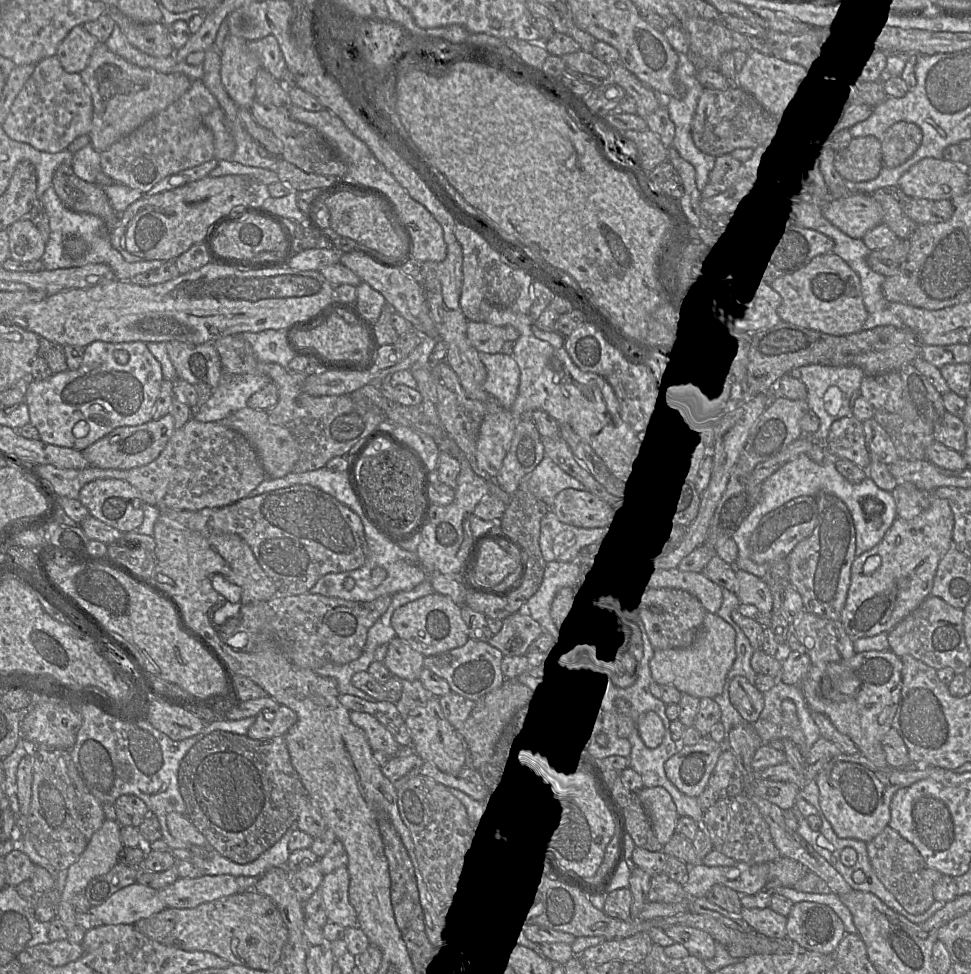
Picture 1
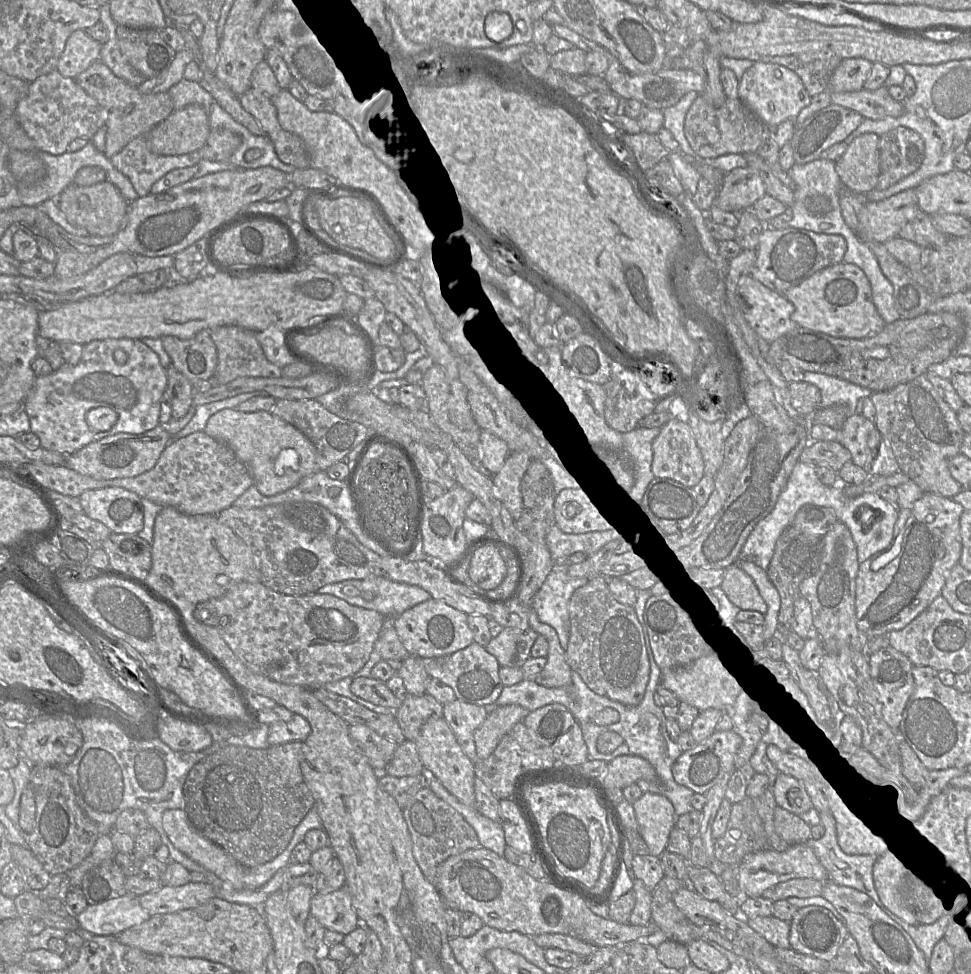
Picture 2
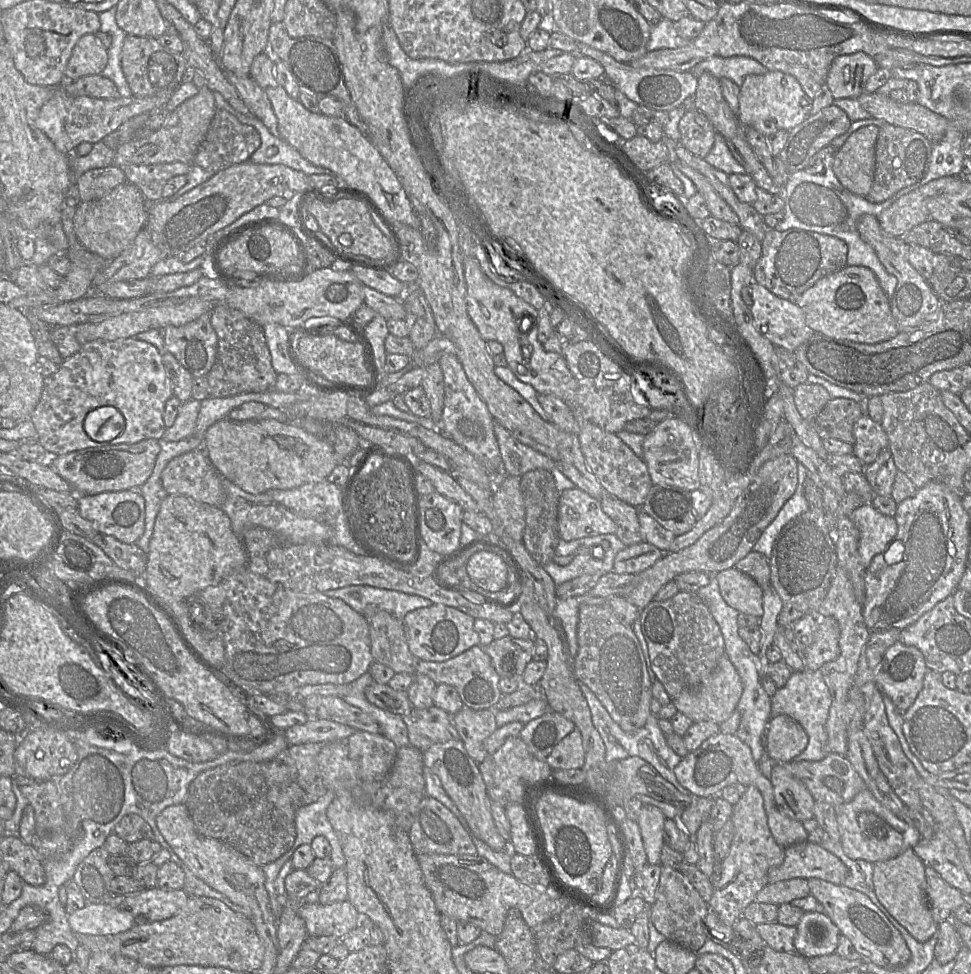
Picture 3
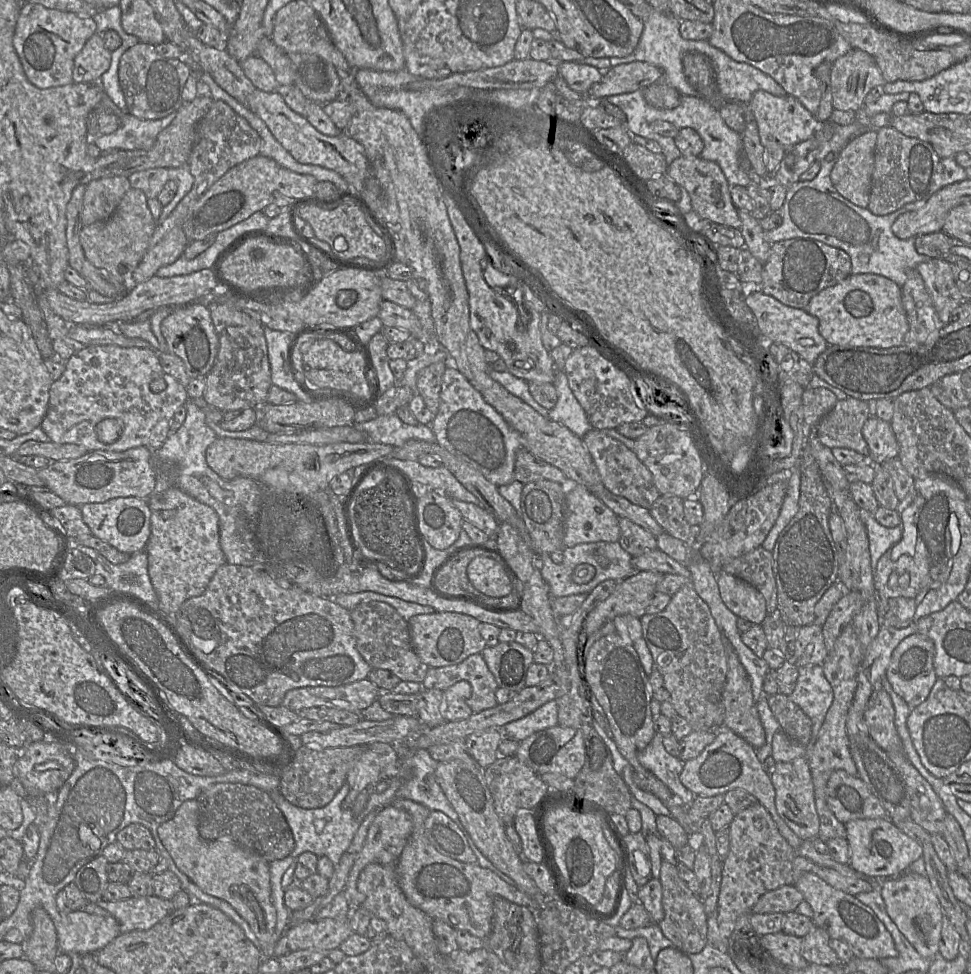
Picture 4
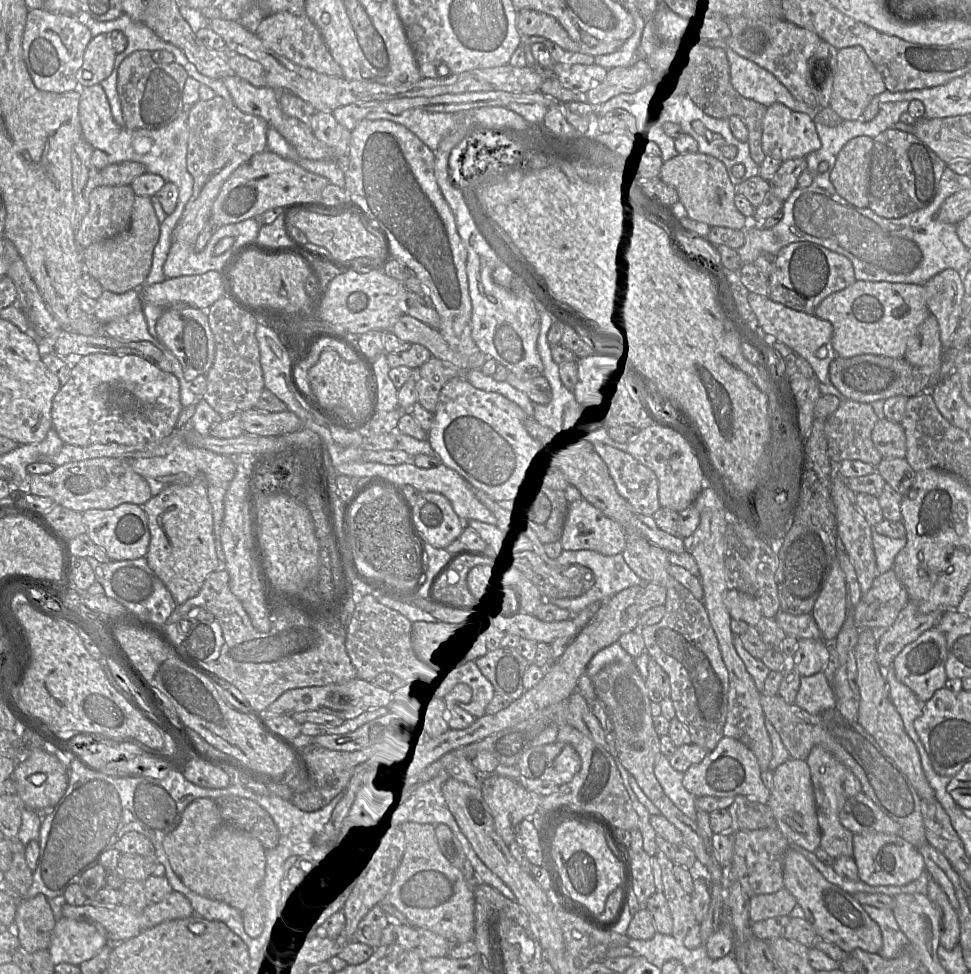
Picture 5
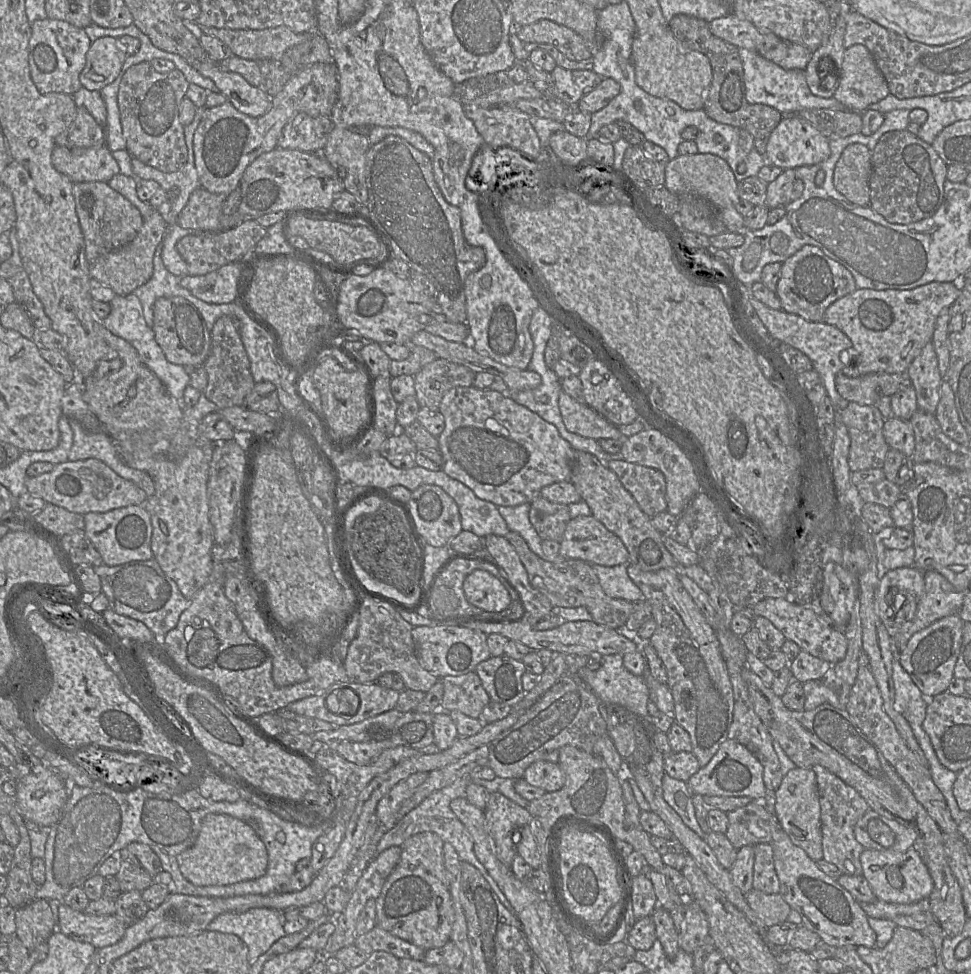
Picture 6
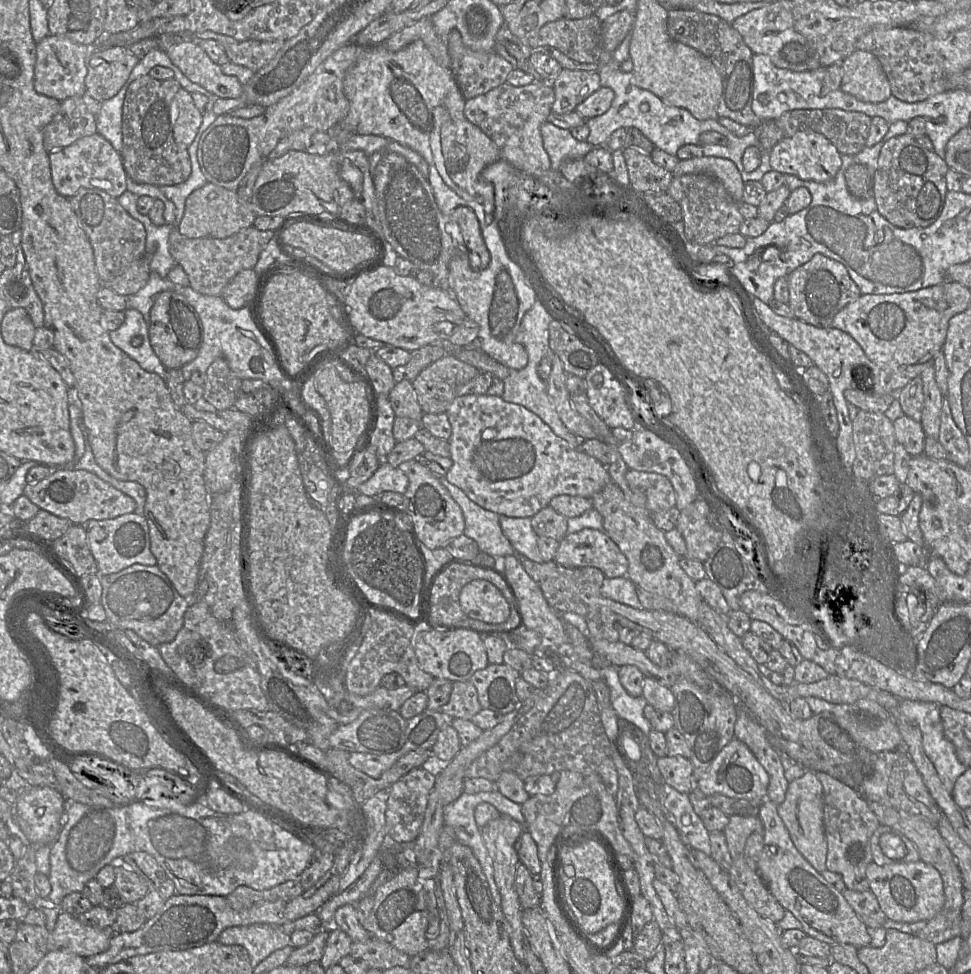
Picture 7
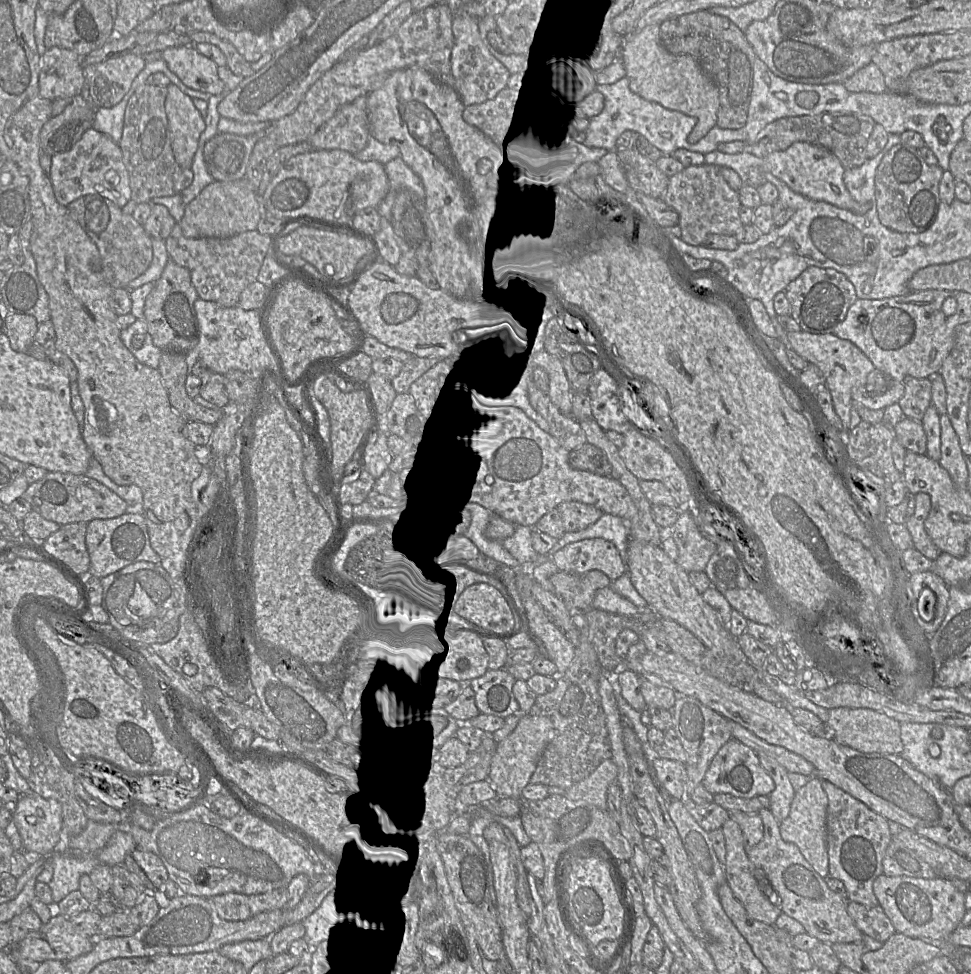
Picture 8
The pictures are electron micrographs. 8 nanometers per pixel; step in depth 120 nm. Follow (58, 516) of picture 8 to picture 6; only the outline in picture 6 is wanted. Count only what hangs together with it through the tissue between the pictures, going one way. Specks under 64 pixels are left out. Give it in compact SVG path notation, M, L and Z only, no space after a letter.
M95 458L63 462L55 465L51 472L35 477L26 476L25 486L26 491L42 498L46 503L78 514L104 513L129 505L144 507L147 499L146 493L141 488L122 478L104 462Z

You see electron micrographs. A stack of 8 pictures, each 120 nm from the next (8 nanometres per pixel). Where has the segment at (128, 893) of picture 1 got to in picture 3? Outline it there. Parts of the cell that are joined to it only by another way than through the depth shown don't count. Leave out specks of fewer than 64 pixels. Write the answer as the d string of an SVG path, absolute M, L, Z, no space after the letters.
M87 903L84 908L68 914L68 923L74 933L112 935L129 930L135 920L131 912L108 903Z

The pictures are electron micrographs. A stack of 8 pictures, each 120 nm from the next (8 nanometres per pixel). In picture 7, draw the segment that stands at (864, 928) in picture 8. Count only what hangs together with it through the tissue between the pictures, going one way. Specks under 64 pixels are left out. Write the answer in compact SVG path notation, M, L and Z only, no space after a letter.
M846 888L841 893L867 927L884 927L885 921L888 918L871 890L859 892Z

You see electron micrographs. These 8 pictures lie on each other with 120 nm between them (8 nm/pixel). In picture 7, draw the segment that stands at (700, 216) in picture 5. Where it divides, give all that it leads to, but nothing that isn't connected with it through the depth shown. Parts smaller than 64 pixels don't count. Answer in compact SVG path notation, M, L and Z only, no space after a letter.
M702 156L700 158L679 160L672 174L674 177L684 174L706 174L713 176L722 182L728 193L737 203L743 202L744 182L736 165L729 159Z

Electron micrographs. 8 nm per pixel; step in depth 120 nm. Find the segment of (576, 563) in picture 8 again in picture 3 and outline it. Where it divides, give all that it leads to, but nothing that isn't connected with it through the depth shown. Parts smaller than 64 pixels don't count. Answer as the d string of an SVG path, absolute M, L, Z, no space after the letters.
M578 487L560 493L558 532L561 539L571 541L601 534L615 534L615 522L603 511L600 500Z

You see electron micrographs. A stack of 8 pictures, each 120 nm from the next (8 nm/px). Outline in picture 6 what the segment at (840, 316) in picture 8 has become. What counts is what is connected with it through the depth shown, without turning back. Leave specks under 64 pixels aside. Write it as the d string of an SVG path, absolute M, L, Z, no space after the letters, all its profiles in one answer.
M805 245L782 263L776 294L782 310L812 321L823 321L826 309L836 300L857 289L853 275L840 263L829 258L820 248Z

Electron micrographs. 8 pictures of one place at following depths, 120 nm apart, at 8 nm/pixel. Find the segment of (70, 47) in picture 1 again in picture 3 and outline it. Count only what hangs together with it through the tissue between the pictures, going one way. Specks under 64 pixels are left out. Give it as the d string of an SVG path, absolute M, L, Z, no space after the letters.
M95 34L83 35L76 43L65 68L65 81L74 81L80 77L101 74L108 62L107 49L101 46Z

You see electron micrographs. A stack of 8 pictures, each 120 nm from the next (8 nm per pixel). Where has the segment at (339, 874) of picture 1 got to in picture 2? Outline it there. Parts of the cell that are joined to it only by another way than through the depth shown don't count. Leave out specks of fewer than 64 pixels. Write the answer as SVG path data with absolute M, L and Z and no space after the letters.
M346 885L326 894L315 892L310 902L310 916L326 930L343 935L351 933L361 924Z

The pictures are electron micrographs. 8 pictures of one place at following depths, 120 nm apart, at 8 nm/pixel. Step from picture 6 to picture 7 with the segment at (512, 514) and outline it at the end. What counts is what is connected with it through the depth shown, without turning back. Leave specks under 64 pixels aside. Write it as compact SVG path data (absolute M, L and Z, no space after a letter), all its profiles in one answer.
M500 515L499 520L503 534L510 541L515 551L534 562L545 562L537 546L539 536L532 528L531 518Z

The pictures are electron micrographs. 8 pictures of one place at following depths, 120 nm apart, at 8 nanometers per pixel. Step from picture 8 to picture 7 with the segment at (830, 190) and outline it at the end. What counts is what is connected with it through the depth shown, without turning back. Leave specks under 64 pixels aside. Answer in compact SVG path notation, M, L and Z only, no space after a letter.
M801 131L784 137L769 152L771 169L783 174L791 174L802 180L827 182L835 178L841 167L841 154L822 134Z

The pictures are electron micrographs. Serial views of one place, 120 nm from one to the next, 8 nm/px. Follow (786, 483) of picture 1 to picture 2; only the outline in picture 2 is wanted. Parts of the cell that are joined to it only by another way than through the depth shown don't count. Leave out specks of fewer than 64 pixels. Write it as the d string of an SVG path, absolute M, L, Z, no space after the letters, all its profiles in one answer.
M801 461L796 463L775 507L757 523L747 538L740 559L748 559L766 571L772 560L777 541L787 531L797 512L804 505L826 507L834 511L838 520L843 522L852 534L857 546L859 563L866 561L877 552L883 551L891 544L899 508L884 500L878 493L864 493L854 498L848 498L844 494L844 487L848 484L839 482L833 486L826 486L817 477L815 468Z

